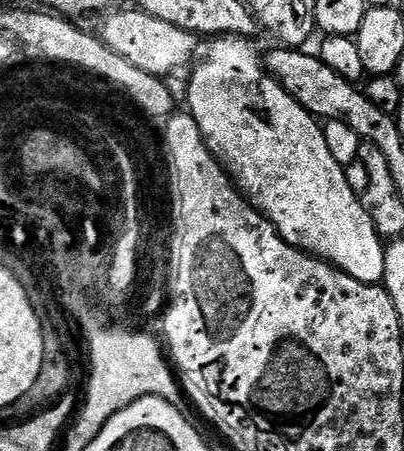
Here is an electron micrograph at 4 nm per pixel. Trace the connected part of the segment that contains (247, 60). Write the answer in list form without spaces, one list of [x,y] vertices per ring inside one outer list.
[[[225,36],[213,39],[209,44],[212,45],[208,48],[208,60],[191,69],[187,107],[198,122],[212,155],[227,166],[228,175],[248,203],[280,231],[280,237],[290,246],[328,261],[333,268],[350,274],[350,278],[358,278],[358,282],[380,284],[384,279],[385,241],[376,233],[361,197],[350,188],[344,173],[345,165],[334,162],[330,155],[321,121],[311,116],[268,73],[261,53],[256,53],[247,39]]]

